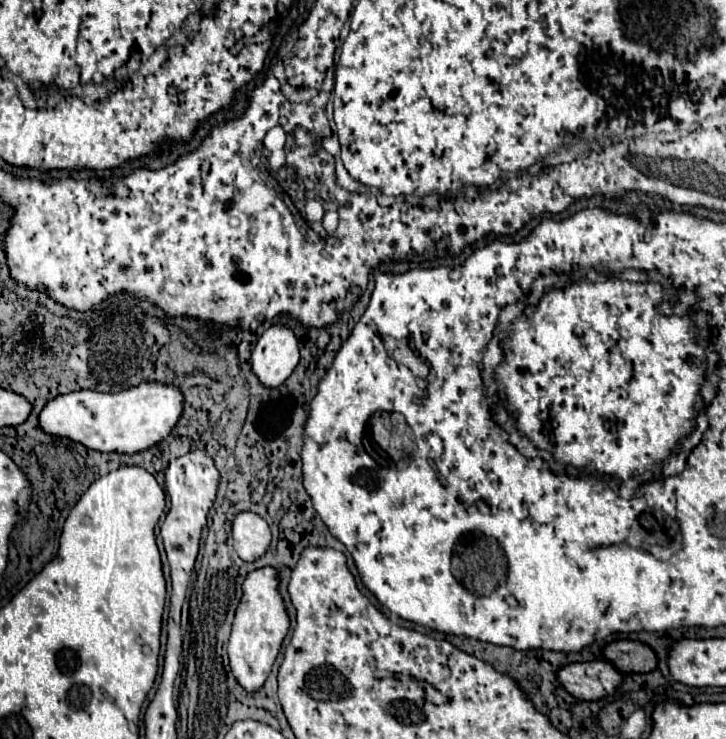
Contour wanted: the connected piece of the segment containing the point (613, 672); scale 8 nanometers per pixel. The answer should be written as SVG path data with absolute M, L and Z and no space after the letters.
M594 660L582 664L576 662L560 670L560 684L574 698L586 702L610 696L622 682L624 676L620 674L620 670L616 670L616 666L606 660Z

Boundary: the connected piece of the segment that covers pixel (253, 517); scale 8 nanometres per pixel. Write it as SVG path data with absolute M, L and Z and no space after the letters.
M244 512L234 518L234 550L244 562L254 562L262 558L270 546L270 528L254 512Z

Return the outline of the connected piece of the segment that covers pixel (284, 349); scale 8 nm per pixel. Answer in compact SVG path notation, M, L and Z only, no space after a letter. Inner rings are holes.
M270 326L252 350L252 370L268 388L278 388L294 372L300 360L298 338L288 326Z

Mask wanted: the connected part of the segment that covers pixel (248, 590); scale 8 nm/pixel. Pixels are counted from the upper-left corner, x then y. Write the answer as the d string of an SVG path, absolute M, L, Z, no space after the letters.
M266 566L266 568L250 572L242 590L244 594L238 604L236 618L232 624L232 634L228 640L228 658L230 658L230 668L236 682L246 692L256 692L262 688L262 684L266 682L272 670L272 664L278 656L282 640L288 632L290 620L288 620L288 612L284 608L282 596L278 592L278 572L274 568Z

